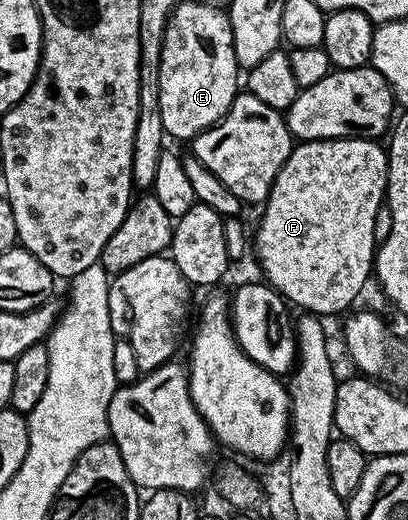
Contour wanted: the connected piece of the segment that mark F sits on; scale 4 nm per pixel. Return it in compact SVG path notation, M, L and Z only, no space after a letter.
M362 138L297 143L274 178L262 208L264 213L260 216L260 225L256 228L254 248L256 244L256 256L264 271L263 279L289 305L297 304L305 313L321 318L329 318L335 312L347 313L359 298L368 276L370 280L374 272L373 260L378 247L374 222L386 200L387 182L388 153L383 143Z

